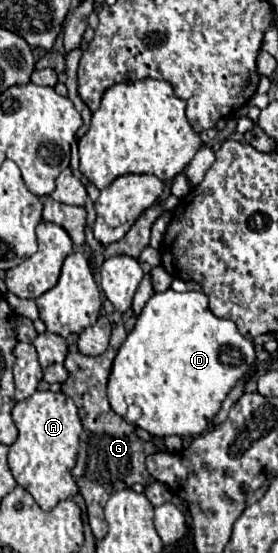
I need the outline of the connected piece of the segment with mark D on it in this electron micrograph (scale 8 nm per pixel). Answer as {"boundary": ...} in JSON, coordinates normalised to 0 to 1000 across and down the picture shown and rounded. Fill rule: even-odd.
{"boundary":[[[612,521],[554,532],[525,546],[482,597],[432,626],[388,687],[388,723],[403,741],[432,752],[453,749],[468,731],[504,734],[511,752],[489,759],[489,770],[547,788],[712,788],[784,749],[820,709],[914,658],[914,647],[906,615],[878,611],[835,579],[777,575],[748,557],[748,535],[734,528],[626,528]]]}

